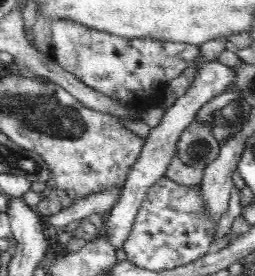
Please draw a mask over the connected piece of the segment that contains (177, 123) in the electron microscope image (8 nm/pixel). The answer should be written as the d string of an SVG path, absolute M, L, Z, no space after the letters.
M200 55L197 60L197 73L194 82L189 87L184 96L178 98L174 105L165 111L161 122L152 129L145 138L143 153L140 154L138 162L132 166L130 174L127 176L125 185L120 190L117 204L105 216L105 236L108 237L108 244L116 250L123 248L124 243L130 236L133 223L137 218L141 208L141 203L145 200L148 188L152 186L158 178L165 176L167 168L177 153L177 145L181 135L188 125L195 122L198 112L210 101L220 94L223 94L232 84L236 84L238 74L234 68L221 64L219 61L207 61Z

